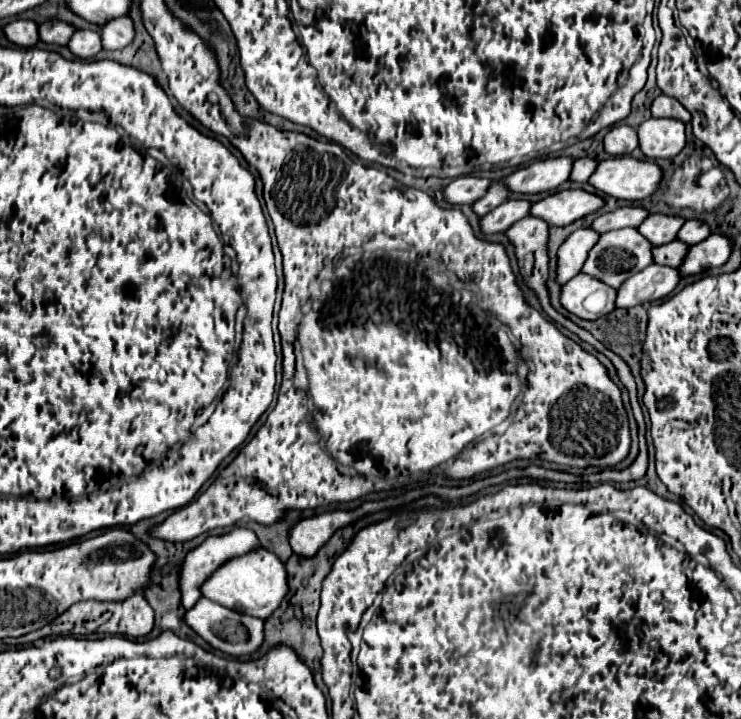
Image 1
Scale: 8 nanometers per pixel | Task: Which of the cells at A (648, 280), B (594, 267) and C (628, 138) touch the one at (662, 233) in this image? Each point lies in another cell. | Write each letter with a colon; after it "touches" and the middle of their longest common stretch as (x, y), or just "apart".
A: apart
B: touches (644, 236)
C: apart

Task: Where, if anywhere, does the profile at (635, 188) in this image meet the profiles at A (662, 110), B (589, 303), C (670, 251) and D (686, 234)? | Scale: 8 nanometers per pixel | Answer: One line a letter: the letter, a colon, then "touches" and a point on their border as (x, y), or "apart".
A: apart
B: apart
C: apart
D: apart

